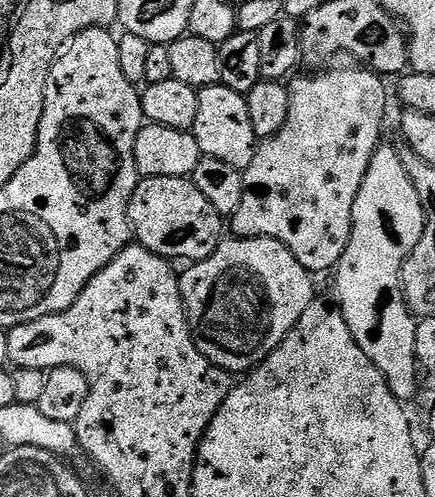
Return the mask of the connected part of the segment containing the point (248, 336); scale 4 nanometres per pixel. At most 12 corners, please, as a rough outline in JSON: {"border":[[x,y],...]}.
{"border":[[231,236],[178,282],[196,347],[255,369],[316,299],[284,243]]}

